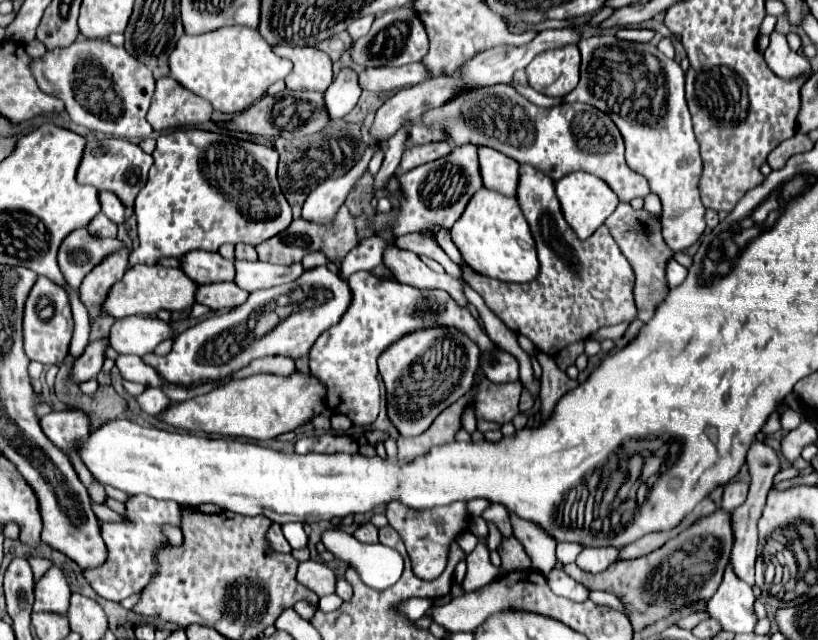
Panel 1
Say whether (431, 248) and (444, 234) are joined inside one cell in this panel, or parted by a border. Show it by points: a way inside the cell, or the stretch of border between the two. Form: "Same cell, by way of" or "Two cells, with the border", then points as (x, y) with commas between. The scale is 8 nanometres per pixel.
Two cells, with the border (434, 237), (437, 243), (442, 247), (443, 251), (445, 251), (445, 253), (450, 257), (451, 261), (453, 261), (453, 263), (460, 267)

